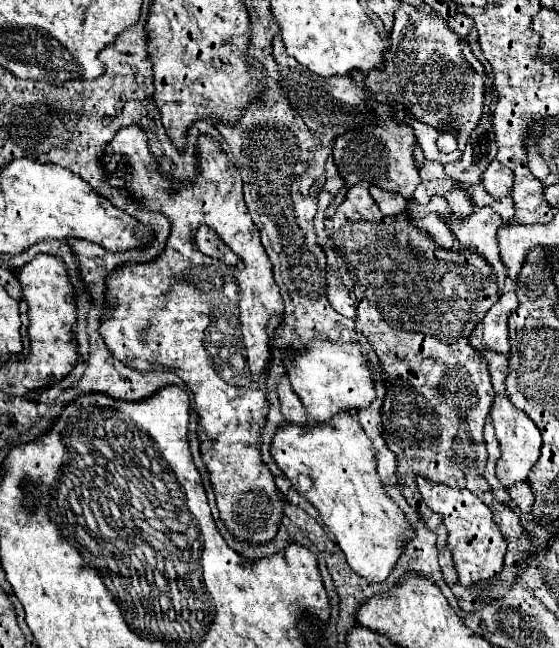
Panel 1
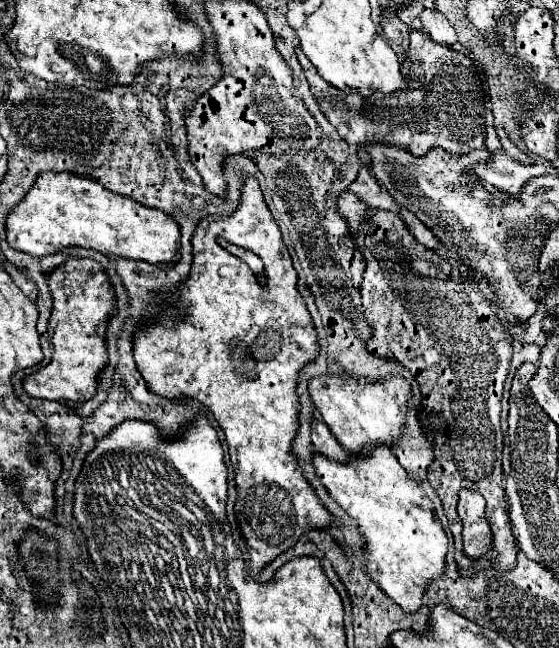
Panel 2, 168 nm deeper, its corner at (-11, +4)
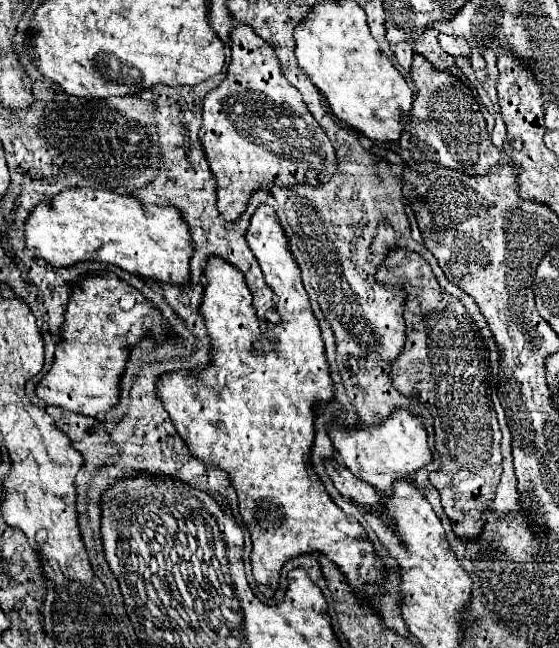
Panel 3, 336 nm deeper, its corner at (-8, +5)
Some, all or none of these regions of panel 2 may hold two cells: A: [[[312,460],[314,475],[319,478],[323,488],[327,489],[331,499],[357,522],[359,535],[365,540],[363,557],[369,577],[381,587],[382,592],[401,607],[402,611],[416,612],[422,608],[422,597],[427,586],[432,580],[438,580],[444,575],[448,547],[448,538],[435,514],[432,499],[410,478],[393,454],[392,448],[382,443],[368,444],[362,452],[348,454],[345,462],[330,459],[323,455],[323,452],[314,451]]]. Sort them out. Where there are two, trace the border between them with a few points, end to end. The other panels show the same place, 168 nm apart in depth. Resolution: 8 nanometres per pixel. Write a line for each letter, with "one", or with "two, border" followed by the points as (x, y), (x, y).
A: one

